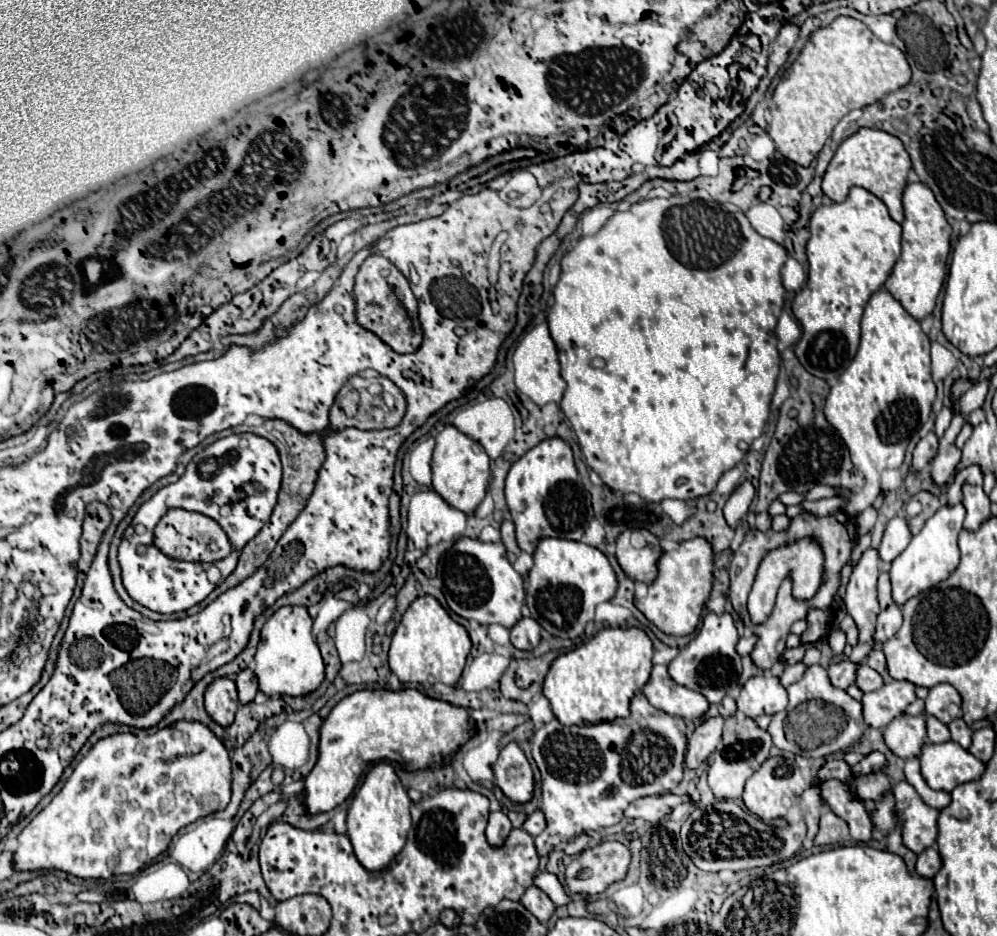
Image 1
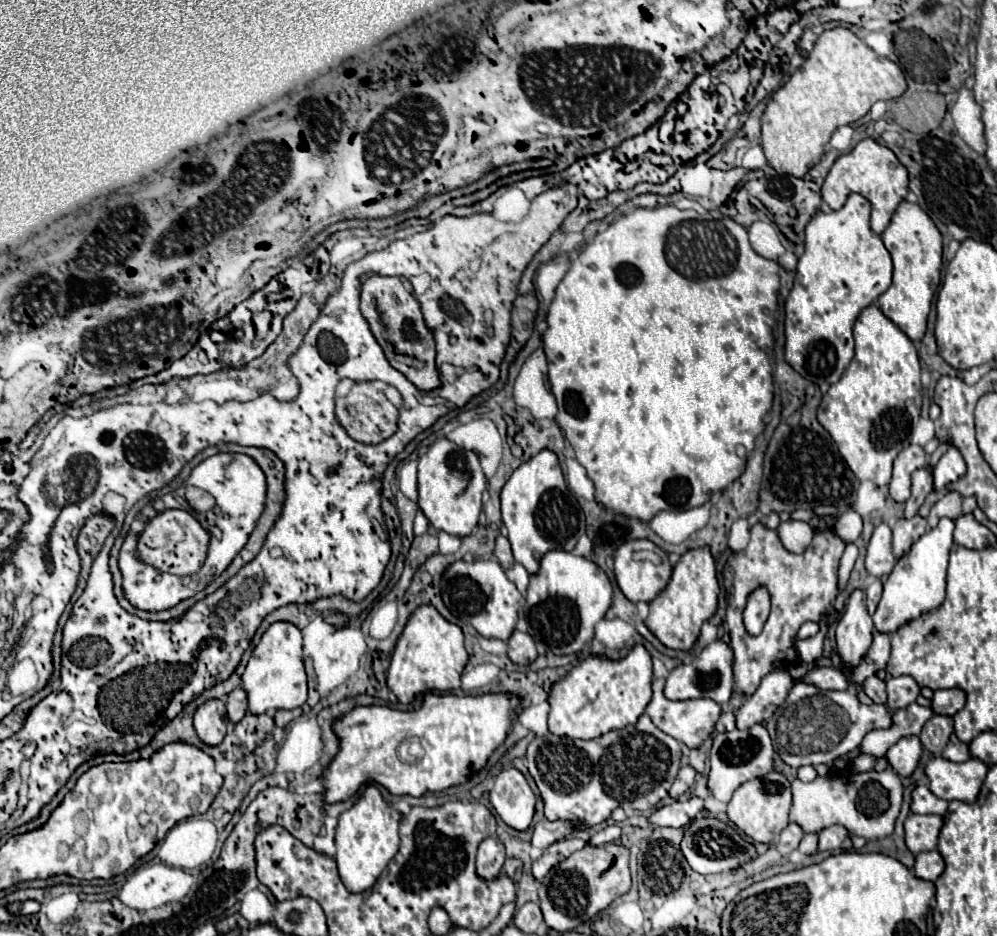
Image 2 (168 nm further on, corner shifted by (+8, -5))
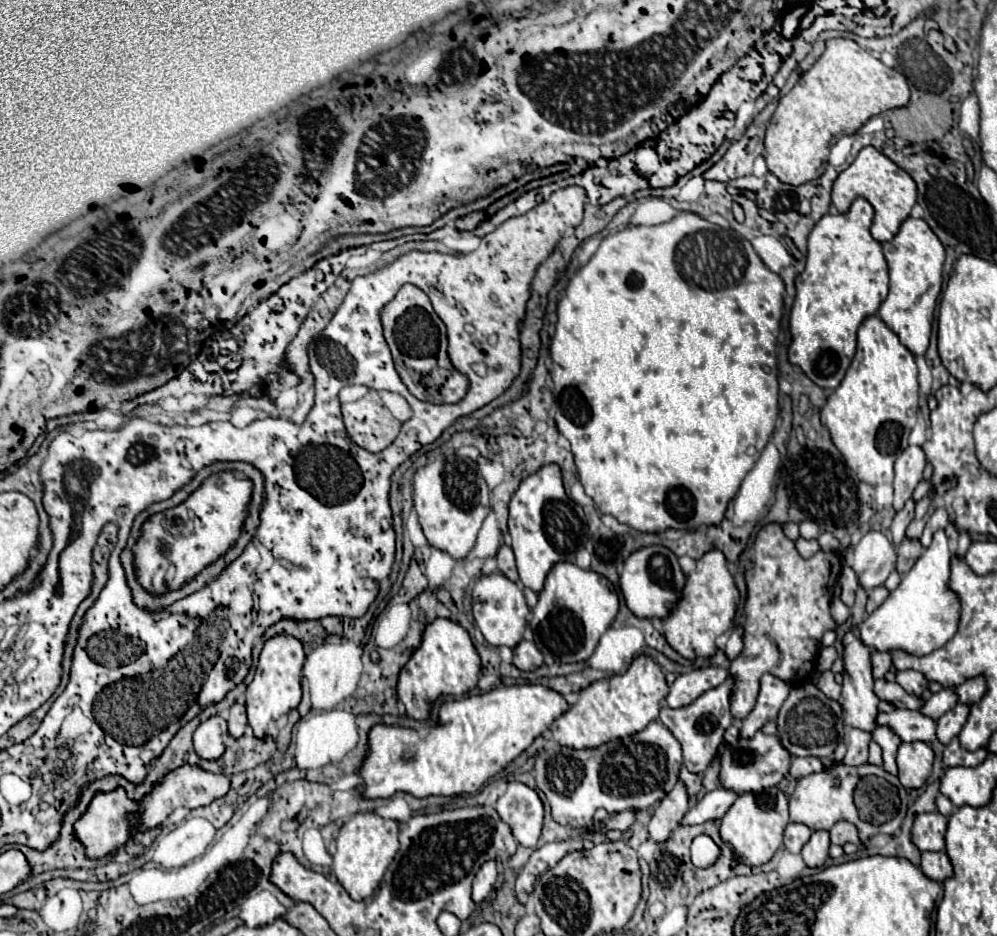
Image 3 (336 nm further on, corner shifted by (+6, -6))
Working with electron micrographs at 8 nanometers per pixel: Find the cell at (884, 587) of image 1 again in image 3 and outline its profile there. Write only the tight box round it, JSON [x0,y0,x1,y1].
[866,587,888,613]

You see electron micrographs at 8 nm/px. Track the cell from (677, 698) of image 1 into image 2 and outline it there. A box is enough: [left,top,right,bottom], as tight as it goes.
[646,678,720,748]

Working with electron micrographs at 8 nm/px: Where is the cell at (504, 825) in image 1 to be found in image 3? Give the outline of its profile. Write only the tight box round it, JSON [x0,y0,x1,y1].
[472,861,498,905]

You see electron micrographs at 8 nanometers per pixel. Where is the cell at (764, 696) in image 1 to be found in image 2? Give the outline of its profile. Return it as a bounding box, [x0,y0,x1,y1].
[736,670,794,730]

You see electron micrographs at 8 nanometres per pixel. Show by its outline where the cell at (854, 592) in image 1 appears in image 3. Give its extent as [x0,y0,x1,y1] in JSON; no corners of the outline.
[840,631,880,733]

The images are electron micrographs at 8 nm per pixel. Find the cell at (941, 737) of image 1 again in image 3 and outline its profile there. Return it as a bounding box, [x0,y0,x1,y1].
[936,703,970,745]

